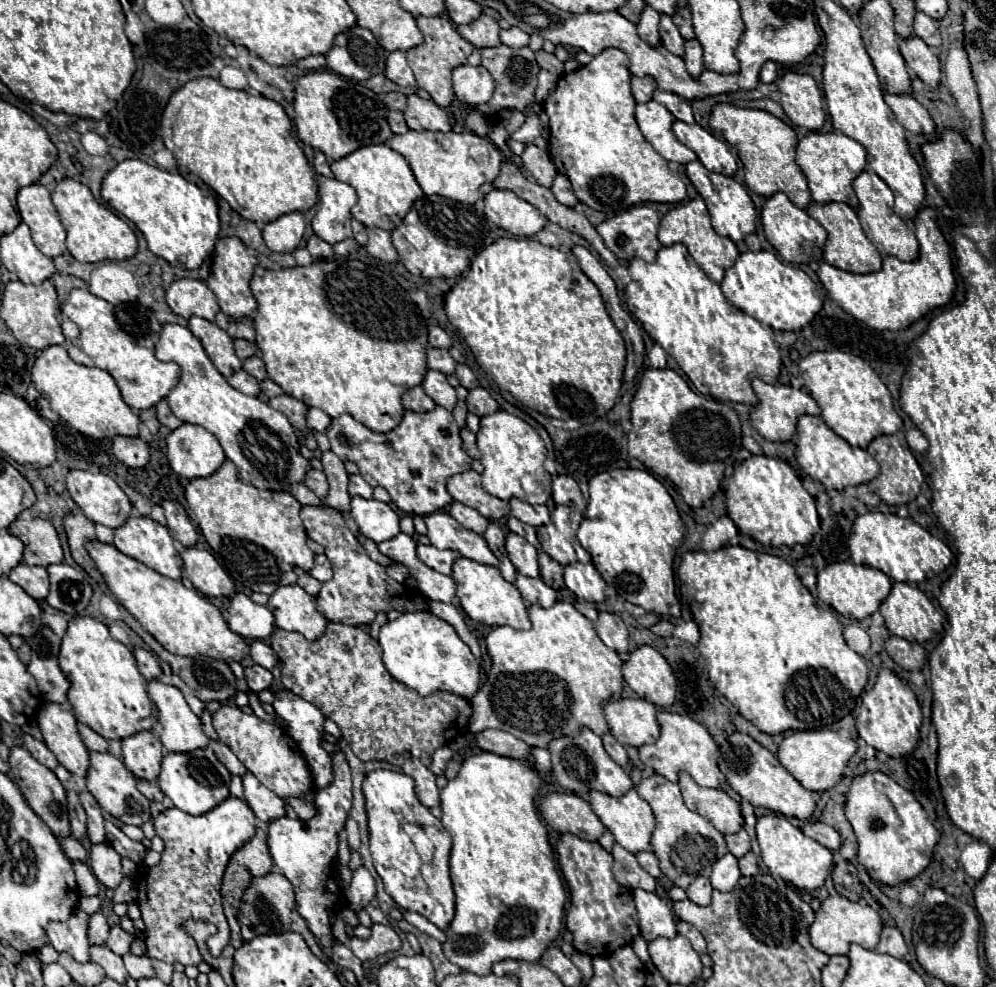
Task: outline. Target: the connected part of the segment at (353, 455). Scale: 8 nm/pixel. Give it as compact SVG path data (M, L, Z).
M436 406L432 412L404 412L402 422L386 434L372 432L350 414L342 414L332 420L326 436L330 438L332 452L344 462L354 462L372 488L386 488L400 510L426 516L452 504L454 498L446 490L446 480L470 468L470 456L462 450L458 432L460 428L452 412Z

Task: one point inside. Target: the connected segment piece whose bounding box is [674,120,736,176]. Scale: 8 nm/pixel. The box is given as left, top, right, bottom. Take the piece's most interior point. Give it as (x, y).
(716, 155)

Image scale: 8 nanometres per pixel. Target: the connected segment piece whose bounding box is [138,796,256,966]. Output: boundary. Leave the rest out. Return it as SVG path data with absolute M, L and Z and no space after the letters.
M230 796L202 816L168 808L154 820L154 828L156 836L164 840L162 862L154 868L140 868L138 874L138 908L146 924L146 956L162 962L180 962L184 966L200 964L202 956L194 940L184 932L182 920L204 918L218 926L218 934L210 938L210 954L216 958L230 942L230 928L222 912L220 896L222 876L232 852L242 848L256 834L256 816L244 800Z

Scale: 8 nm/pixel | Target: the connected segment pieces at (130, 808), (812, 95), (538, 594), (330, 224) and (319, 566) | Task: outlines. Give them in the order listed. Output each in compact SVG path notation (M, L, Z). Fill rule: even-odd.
M90 752L90 768L86 774L86 786L96 798L96 802L112 814L114 818L122 820L124 824L134 824L142 826L144 822L150 820L150 802L148 798L136 788L136 778L132 772L126 770L124 762L108 752Z
M786 72L780 80L776 80L780 92L780 104L792 124L820 130L826 120L826 110L822 102L822 92L816 80L808 74Z
M518 574L516 588L520 590L522 598L530 604L538 604L542 608L548 608L556 602L556 590L546 586L540 578L528 578L528 576Z
M318 178L320 208L312 220L316 236L328 244L342 242L352 236L350 208L356 204L356 190L336 178Z
M324 554L316 556L316 564L314 564L314 568L310 570L310 574L312 574L316 580L320 580L320 582L326 582L326 580L332 578L332 566L330 566L330 562L328 562L328 558L326 558Z

